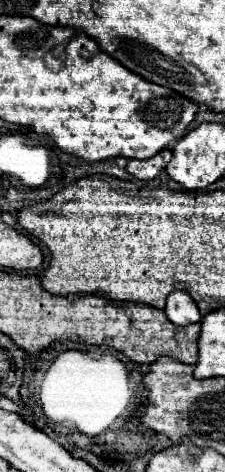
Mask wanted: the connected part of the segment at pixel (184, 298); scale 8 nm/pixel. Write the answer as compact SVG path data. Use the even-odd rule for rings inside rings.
M174 291L168 295L164 313L176 325L190 325L190 323L198 323L202 319L196 303L184 291Z

